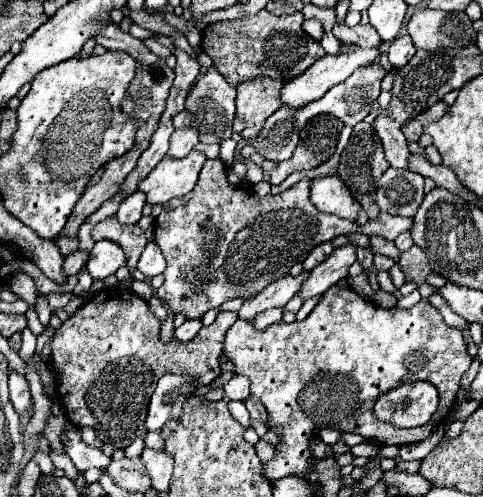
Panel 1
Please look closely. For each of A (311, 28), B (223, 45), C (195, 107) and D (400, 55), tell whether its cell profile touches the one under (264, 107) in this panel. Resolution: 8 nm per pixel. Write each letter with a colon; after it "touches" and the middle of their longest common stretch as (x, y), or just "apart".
A: apart
B: touches (261, 76)
C: touches (234, 102)
D: apart

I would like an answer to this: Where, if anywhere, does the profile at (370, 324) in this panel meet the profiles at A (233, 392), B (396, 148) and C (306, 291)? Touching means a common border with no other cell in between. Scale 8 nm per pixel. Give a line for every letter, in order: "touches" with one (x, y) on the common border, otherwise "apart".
A: touches (248, 379)
B: apart
C: touches (327, 289)

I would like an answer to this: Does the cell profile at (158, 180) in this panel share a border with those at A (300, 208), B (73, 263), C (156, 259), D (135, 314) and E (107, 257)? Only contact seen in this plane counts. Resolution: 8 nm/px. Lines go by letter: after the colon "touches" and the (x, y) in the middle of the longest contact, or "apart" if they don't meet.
A: touches (189, 191)
B: apart
C: apart
D: apart
E: apart

